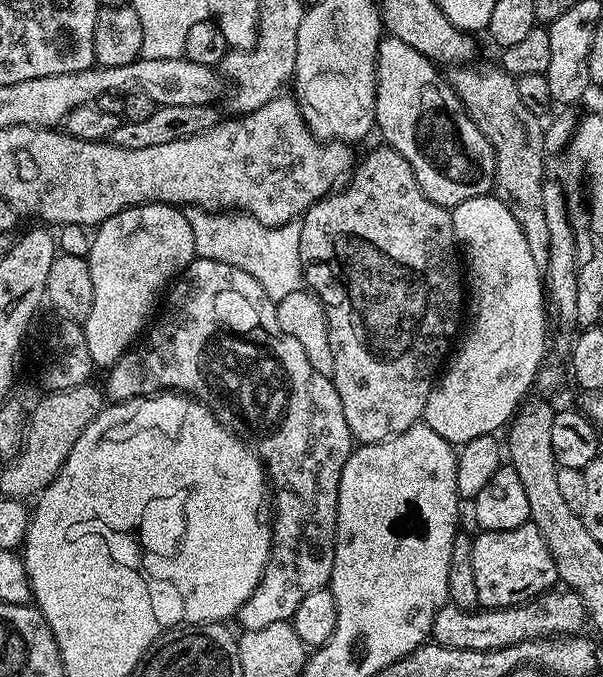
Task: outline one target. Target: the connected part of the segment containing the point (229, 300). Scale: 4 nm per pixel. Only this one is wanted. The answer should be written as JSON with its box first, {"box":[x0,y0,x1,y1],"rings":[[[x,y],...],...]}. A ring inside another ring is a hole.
{"box":[106,260,354,632],"rings":[[[193,260],[167,289],[158,315],[139,343],[129,348],[117,364],[107,369],[106,376],[106,396],[112,402],[167,392],[184,393],[202,402],[202,390],[218,380],[246,382],[245,413],[258,414],[254,416],[258,426],[251,428],[247,435],[270,481],[274,515],[271,517],[272,548],[268,552],[264,573],[254,594],[250,594],[240,608],[238,621],[244,632],[291,621],[298,606],[302,606],[302,598],[306,598],[306,594],[314,594],[331,581],[336,545],[338,482],[354,441],[350,426],[346,426],[346,414],[342,414],[338,390],[329,377],[318,374],[318,370],[310,366],[302,346],[298,346],[294,338],[282,334],[276,321],[275,303],[266,290],[262,290],[262,286],[258,286],[246,270],[238,270],[217,260]]]}

